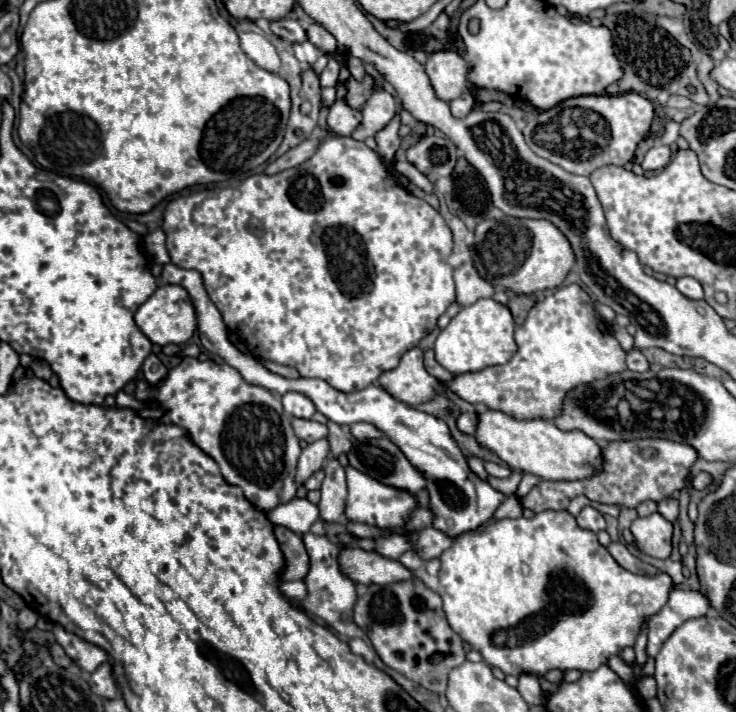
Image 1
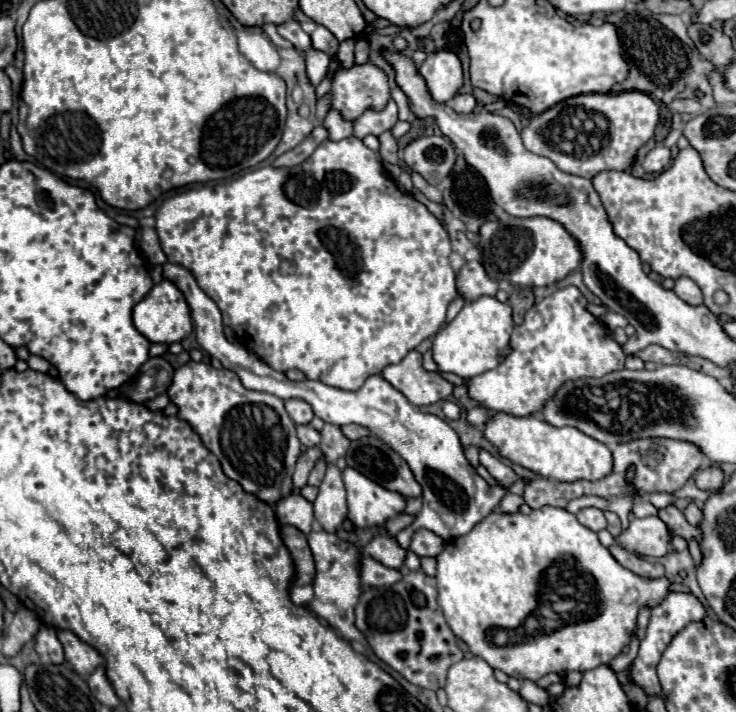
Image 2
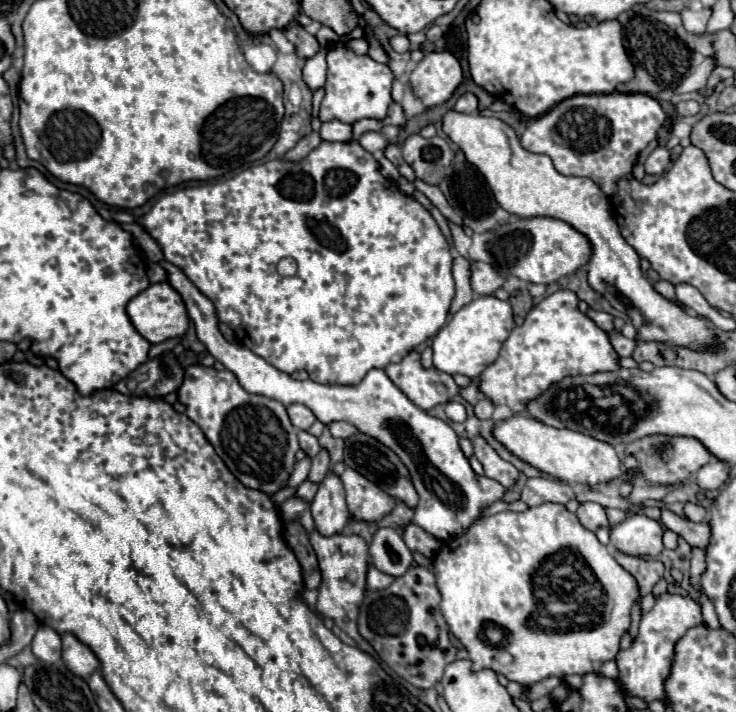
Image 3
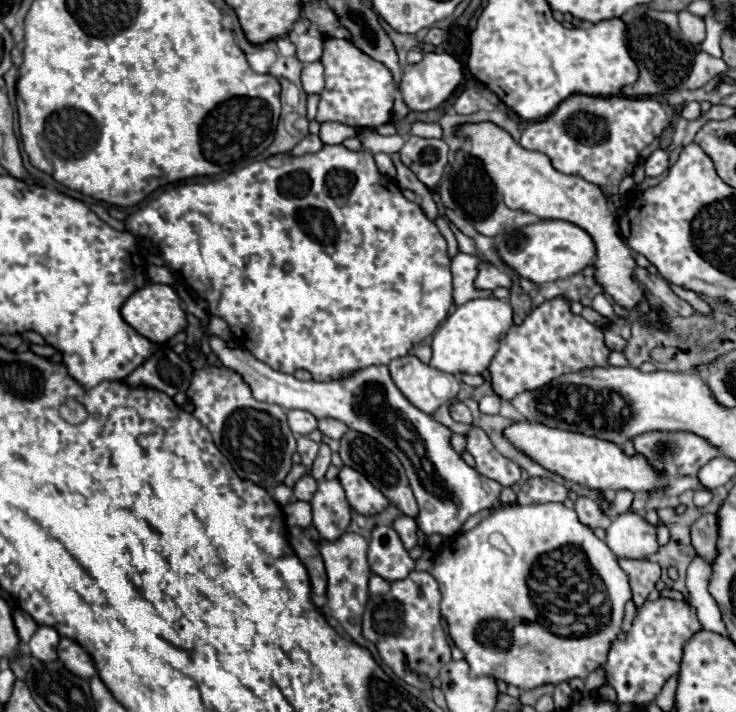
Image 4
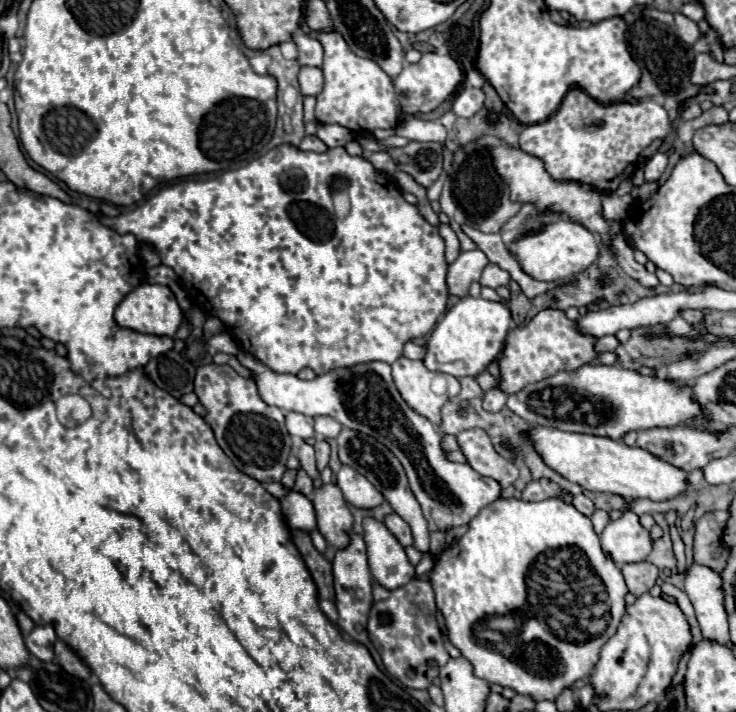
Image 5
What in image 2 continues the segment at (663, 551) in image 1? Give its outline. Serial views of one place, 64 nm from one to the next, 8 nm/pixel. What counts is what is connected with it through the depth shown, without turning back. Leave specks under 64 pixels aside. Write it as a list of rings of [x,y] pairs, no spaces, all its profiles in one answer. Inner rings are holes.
[[[634,518],[626,530],[622,530],[616,538],[616,542],[640,556],[652,556],[660,558],[668,554],[668,538],[670,530],[668,526],[658,518]]]

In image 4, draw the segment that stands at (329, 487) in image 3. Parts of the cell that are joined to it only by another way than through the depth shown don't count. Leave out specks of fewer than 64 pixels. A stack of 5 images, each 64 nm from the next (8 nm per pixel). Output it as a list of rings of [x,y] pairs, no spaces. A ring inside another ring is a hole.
[[[320,480],[312,504],[314,526],[328,542],[338,540],[350,526],[350,504],[338,480]]]

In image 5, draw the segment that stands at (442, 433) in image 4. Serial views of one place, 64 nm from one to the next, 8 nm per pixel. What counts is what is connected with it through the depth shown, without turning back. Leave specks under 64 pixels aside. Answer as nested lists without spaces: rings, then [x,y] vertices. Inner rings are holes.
[[[240,352],[238,360],[254,370],[254,382],[260,388],[260,396],[280,410],[300,412],[306,416],[332,416],[344,428],[364,432],[380,440],[406,470],[410,488],[422,506],[424,518],[430,530],[450,530],[454,526],[464,526],[480,508],[492,504],[500,498],[500,484],[492,478],[480,476],[468,464],[448,462],[442,448],[442,432],[432,426],[424,416],[412,412],[400,392],[394,386],[390,364],[386,362],[366,362],[348,368],[336,368],[314,380],[300,380],[294,374],[276,374],[266,364],[250,354]]]

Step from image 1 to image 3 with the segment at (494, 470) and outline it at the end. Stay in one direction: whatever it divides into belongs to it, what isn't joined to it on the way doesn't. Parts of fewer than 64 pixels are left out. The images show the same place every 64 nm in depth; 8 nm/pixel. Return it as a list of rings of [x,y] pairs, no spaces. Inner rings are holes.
[[[474,436],[472,438],[472,446],[474,446],[474,456],[480,460],[480,464],[484,466],[484,476],[500,482],[504,488],[512,488],[512,484],[518,480],[518,470],[502,460],[494,448],[490,446],[482,446],[486,444],[482,436]]]

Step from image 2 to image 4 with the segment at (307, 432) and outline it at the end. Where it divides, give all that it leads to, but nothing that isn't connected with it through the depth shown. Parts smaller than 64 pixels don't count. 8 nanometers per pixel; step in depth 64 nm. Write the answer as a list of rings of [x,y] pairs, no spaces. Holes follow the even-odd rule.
[[[302,436],[298,438],[298,454],[302,456],[302,466],[310,472],[312,470],[312,462],[316,458],[316,452],[318,452],[318,444],[312,442],[308,436]]]

